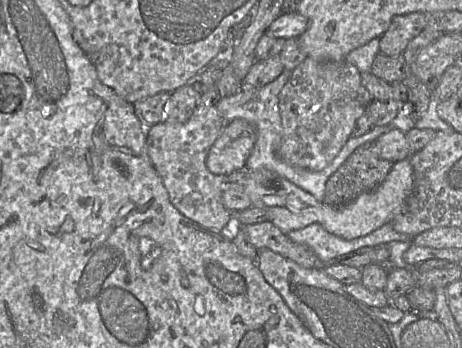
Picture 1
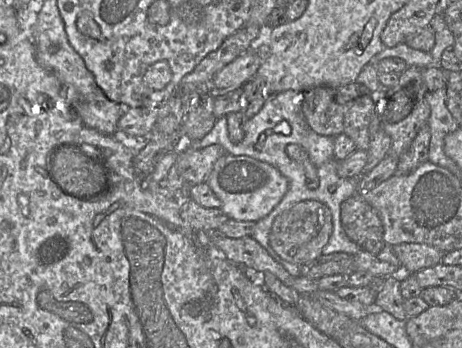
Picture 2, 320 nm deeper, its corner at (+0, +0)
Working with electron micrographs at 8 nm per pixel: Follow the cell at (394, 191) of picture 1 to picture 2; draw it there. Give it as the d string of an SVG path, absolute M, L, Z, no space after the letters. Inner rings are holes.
M224 154L215 162L206 183L221 201L220 209L229 219L254 222L267 216L282 200L289 187L288 180L272 165L249 156L231 154Z

